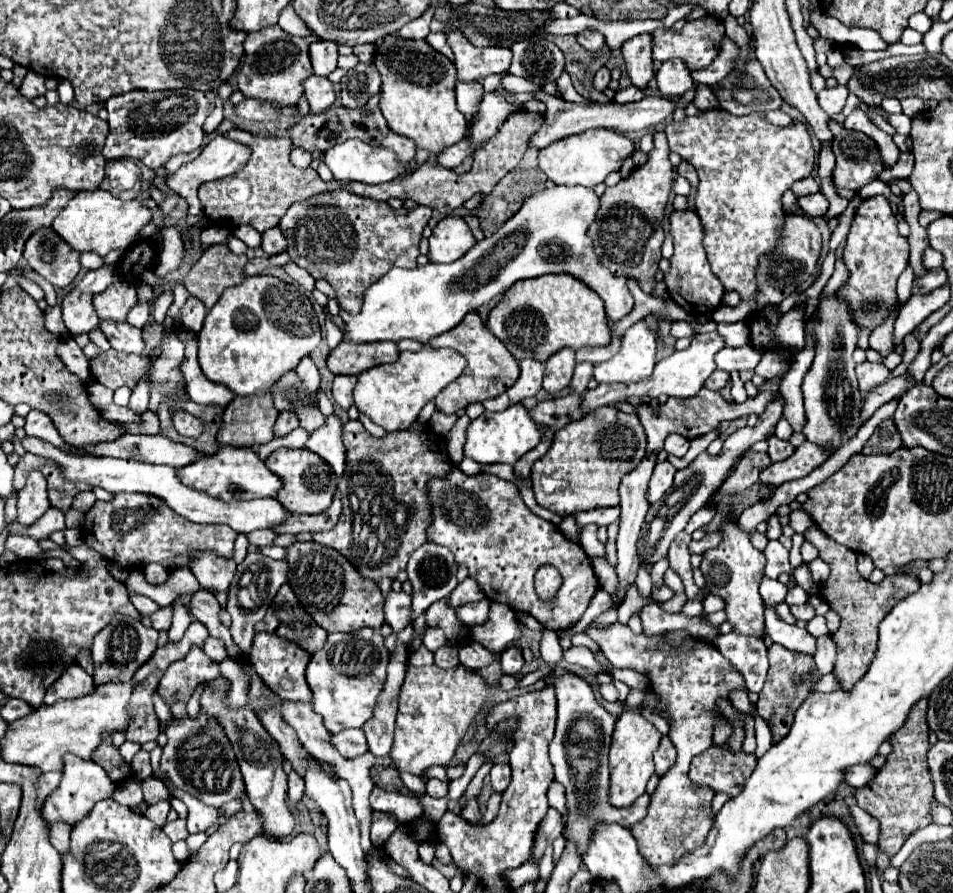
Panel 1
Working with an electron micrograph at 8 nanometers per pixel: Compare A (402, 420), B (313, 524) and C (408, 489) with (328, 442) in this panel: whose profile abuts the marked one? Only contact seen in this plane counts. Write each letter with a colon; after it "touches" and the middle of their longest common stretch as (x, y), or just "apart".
A: apart
B: apart
C: touches (345, 451)

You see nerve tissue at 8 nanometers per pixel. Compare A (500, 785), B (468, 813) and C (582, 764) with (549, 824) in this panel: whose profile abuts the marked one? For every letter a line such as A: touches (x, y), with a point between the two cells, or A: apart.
A: apart
B: apart
C: touches (564, 825)

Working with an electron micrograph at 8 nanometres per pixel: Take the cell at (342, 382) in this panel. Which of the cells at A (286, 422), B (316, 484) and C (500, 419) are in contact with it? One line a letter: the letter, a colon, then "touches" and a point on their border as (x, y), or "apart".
A: apart
B: apart
C: apart

